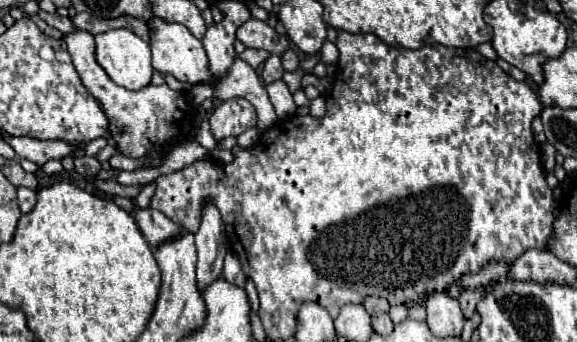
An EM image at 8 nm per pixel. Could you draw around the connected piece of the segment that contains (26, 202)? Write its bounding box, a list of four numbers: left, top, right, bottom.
[18,187,36,213]

